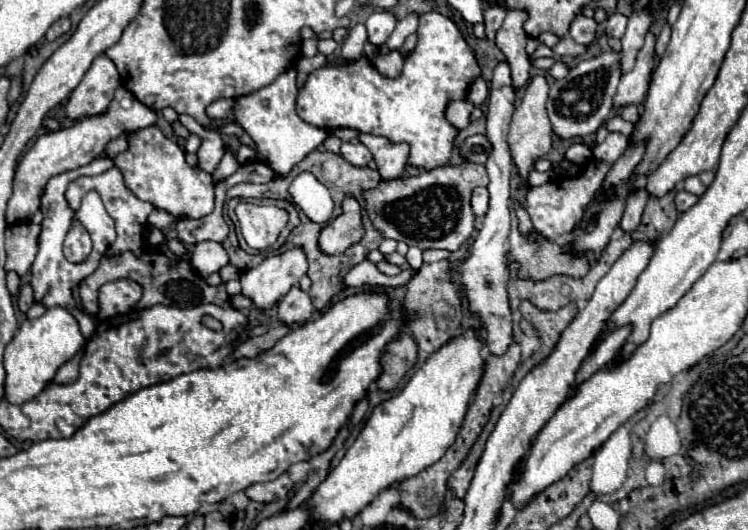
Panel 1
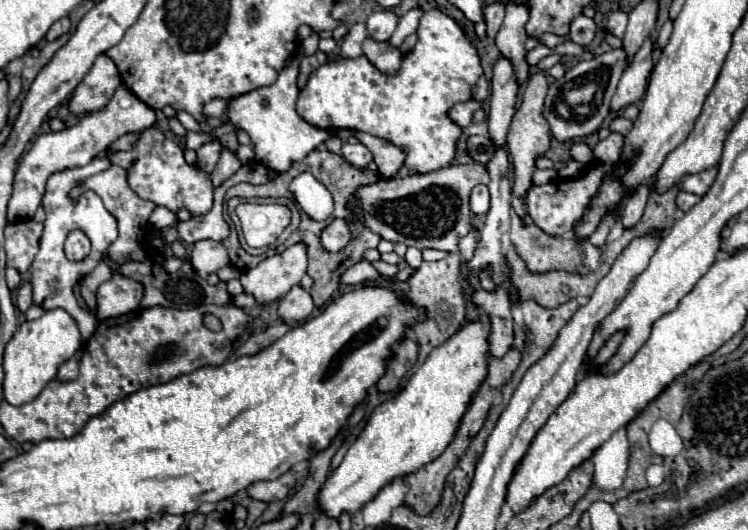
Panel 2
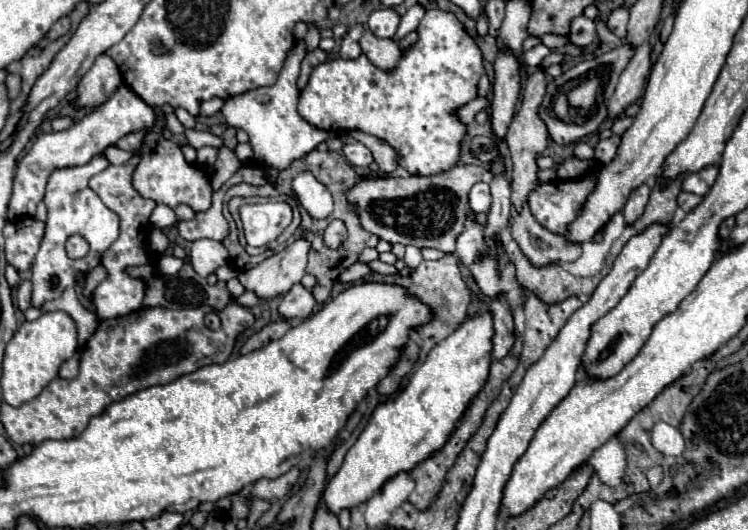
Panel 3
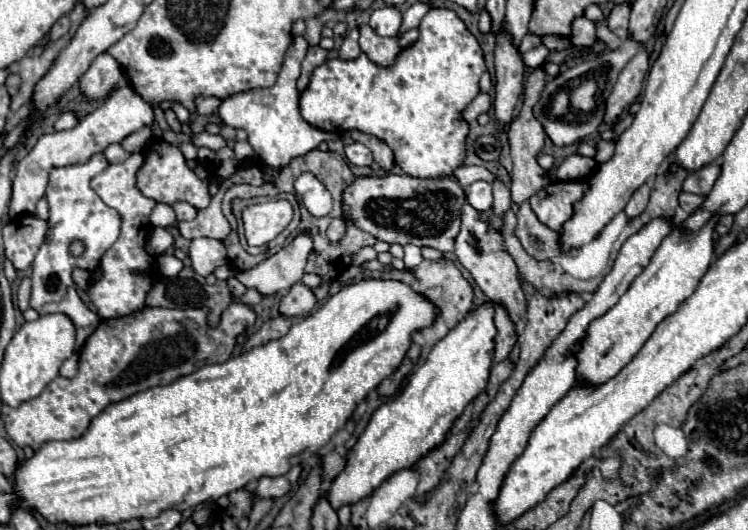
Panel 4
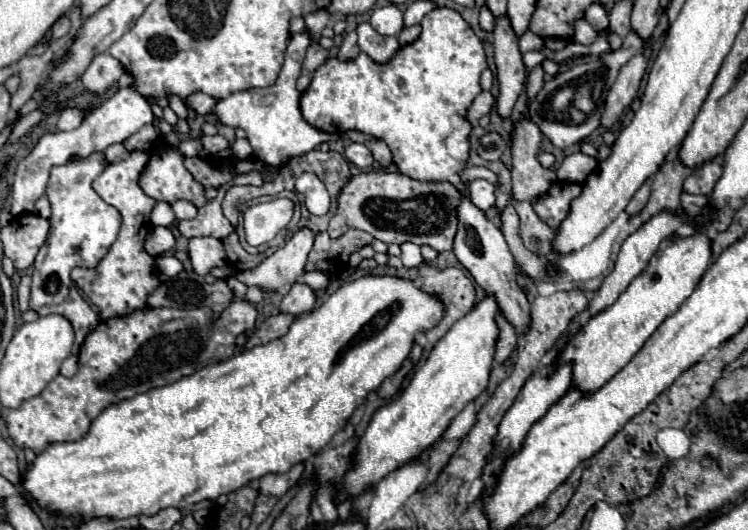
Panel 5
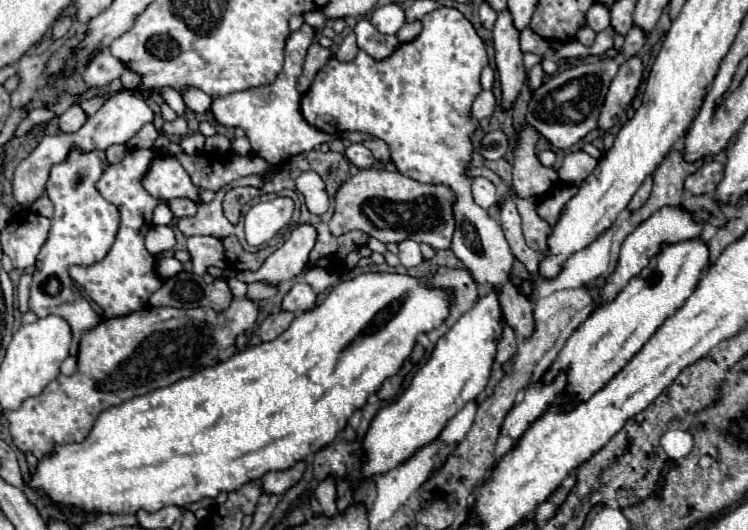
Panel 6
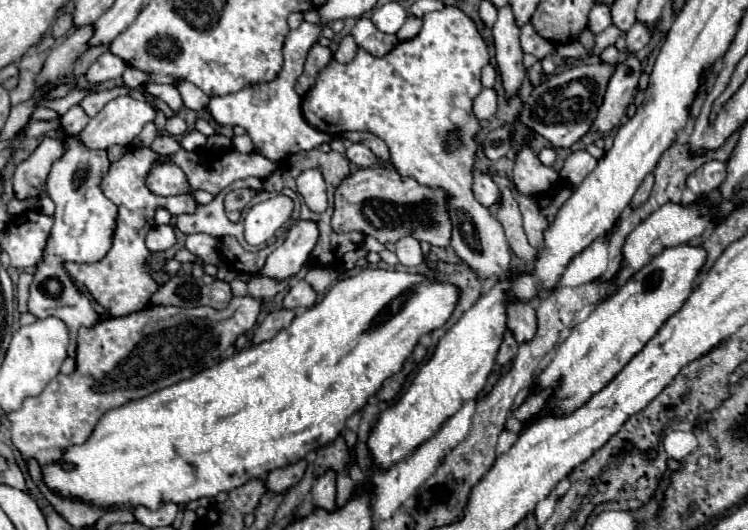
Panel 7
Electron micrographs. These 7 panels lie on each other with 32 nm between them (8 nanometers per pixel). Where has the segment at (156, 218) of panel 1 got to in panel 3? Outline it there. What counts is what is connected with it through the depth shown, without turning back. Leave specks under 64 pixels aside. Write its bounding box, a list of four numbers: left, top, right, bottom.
[150,204,176,228]

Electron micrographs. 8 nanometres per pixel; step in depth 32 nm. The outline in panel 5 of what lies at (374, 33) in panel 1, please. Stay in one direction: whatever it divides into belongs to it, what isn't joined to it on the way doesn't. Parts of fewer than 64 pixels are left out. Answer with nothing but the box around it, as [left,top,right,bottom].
[370,4,404,36]

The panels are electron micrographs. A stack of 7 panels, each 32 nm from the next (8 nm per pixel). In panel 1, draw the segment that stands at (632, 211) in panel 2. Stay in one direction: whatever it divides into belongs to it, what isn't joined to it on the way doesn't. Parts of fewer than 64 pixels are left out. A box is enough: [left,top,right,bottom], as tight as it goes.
[620,188,648,232]

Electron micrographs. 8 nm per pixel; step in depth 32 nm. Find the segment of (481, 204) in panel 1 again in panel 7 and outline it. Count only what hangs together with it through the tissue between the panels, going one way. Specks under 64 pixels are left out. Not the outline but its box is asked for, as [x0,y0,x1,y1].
[472,172,498,208]

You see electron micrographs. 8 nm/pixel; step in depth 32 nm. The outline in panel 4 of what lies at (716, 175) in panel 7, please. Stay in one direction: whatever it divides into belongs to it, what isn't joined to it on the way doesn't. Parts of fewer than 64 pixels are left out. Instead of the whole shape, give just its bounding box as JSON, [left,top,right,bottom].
[682,162,720,196]

